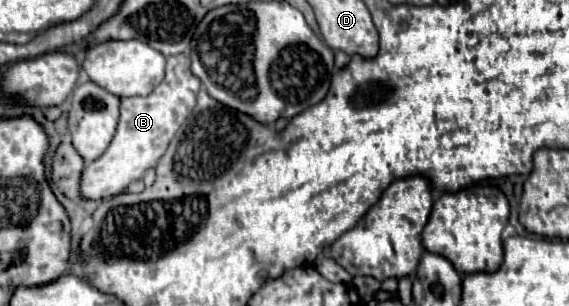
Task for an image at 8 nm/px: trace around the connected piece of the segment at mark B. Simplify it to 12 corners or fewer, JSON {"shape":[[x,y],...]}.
{"shape":[[168,57],[150,95],[122,99],[80,197],[112,199],[156,167],[192,113],[200,79]]}

